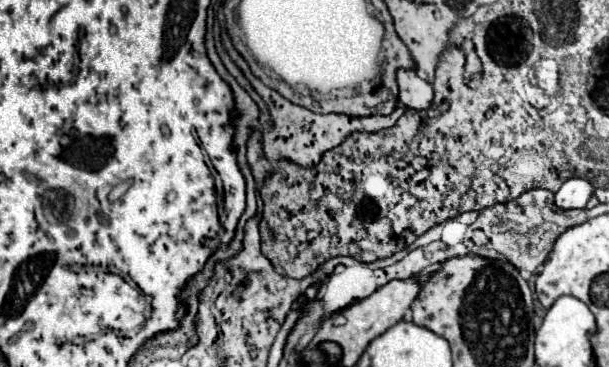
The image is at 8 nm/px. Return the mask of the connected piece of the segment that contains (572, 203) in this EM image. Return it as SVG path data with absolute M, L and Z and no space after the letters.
M569 178L561 184L561 188L555 194L555 204L559 208L585 208L591 194L593 194L593 186L583 180L583 178Z

